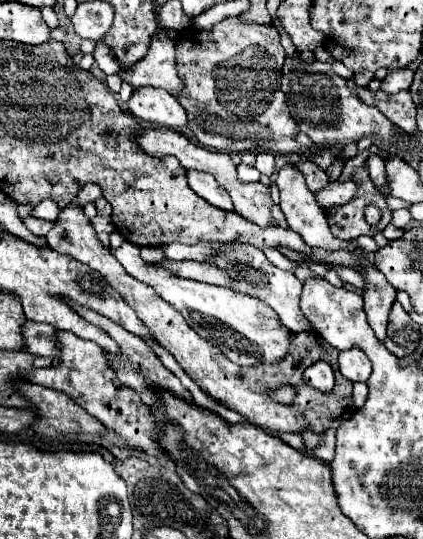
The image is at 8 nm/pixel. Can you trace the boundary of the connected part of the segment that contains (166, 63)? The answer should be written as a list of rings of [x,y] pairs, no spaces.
[[[159,32],[159,36],[151,42],[151,48],[135,68],[119,70],[119,76],[123,82],[129,82],[133,88],[139,86],[153,86],[163,88],[169,94],[177,94],[185,88],[183,80],[177,74],[175,64],[175,44]]]

